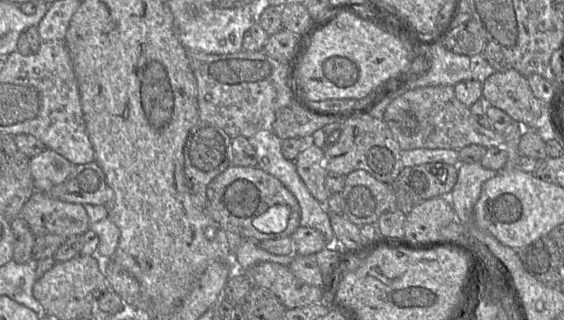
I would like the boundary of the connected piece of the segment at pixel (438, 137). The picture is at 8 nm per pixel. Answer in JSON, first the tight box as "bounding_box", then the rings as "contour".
{"bounding_box":[383,85,504,150],"contour":[[[438,85],[409,90],[395,98],[385,109],[383,121],[388,125],[401,150],[416,148],[455,149],[477,144],[486,148],[503,147],[504,136],[493,128],[481,126],[470,112],[469,107],[460,102],[454,94],[454,86]]]}

